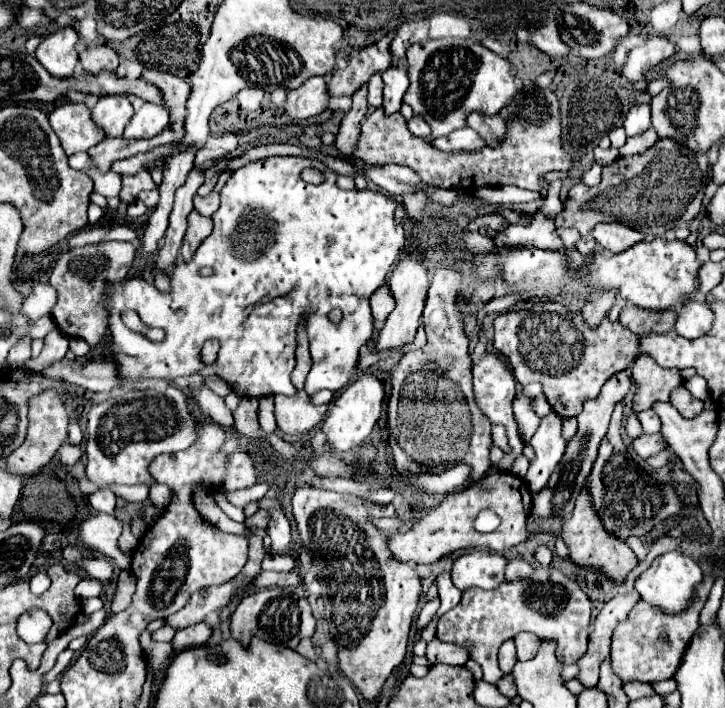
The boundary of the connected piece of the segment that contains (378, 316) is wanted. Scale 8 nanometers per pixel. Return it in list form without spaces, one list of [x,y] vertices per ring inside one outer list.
[[[382,284],[370,298],[370,306],[372,306],[372,316],[376,322],[376,330],[380,330],[384,326],[384,320],[388,318],[390,310],[392,310],[392,294],[388,292],[388,284]]]

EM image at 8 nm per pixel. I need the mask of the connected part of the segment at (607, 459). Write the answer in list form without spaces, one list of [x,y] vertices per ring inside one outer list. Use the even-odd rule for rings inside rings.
[[[616,404],[610,428],[600,442],[598,458],[594,468],[588,476],[588,488],[594,498],[594,508],[604,520],[608,532],[626,540],[630,534],[644,536],[648,534],[660,520],[668,516],[676,516],[680,510],[680,500],[672,484],[658,484],[628,456],[626,446],[620,438],[620,424],[622,424],[622,404]]]

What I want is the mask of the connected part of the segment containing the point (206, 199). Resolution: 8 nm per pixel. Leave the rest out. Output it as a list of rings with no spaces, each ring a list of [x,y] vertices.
[[[214,190],[210,192],[208,196],[198,196],[196,194],[196,200],[194,200],[194,208],[202,214],[202,216],[212,216],[220,206],[220,194]]]

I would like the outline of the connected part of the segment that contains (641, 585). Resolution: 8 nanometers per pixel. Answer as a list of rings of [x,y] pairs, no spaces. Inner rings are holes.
[[[670,550],[662,556],[654,558],[652,566],[636,578],[634,588],[640,592],[642,600],[648,600],[650,604],[660,606],[668,614],[676,614],[676,612],[682,612],[688,606],[688,602],[694,594],[694,586],[700,584],[700,582],[702,582],[700,566],[690,556],[686,556],[684,552]]]

